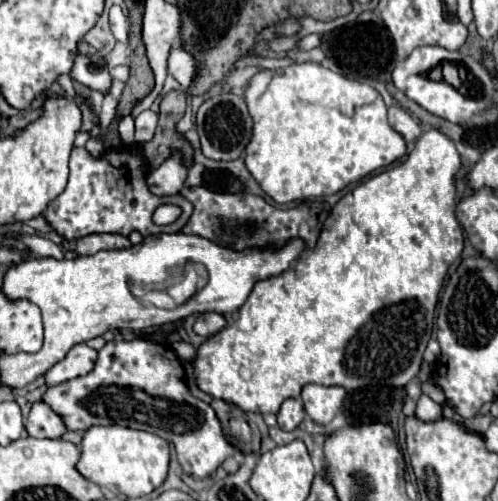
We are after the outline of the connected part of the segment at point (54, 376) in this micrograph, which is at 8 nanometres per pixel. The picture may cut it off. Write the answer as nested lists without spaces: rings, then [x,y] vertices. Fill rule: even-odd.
[[[75,344],[61,362],[57,362],[51,370],[47,370],[45,374],[47,386],[55,386],[65,380],[89,374],[95,366],[95,360],[97,352],[93,348],[89,348],[87,344]]]

